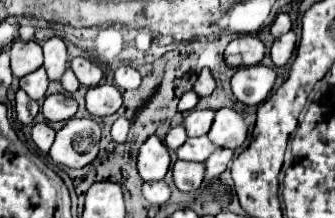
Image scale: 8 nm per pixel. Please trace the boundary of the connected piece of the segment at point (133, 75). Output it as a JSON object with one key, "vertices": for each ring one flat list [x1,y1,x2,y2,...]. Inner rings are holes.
{"vertices":[[125,64,125,66,119,66,115,70,113,82,115,82,115,86,119,90,133,90,133,88,137,88,141,84,141,76,139,76,139,72,135,68]]}

